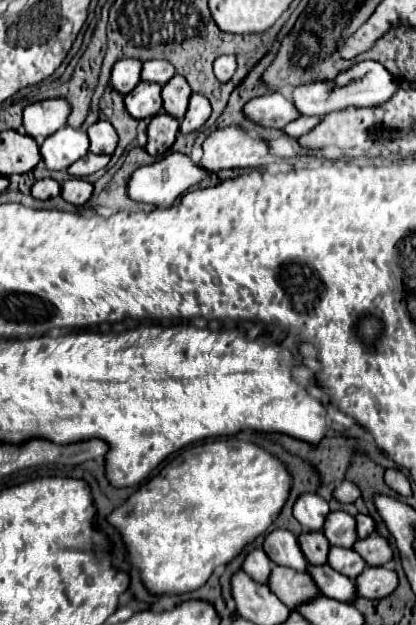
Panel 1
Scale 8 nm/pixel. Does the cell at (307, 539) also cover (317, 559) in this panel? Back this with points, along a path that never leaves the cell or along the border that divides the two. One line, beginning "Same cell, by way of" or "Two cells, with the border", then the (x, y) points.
Same cell, by way of (311, 549)

